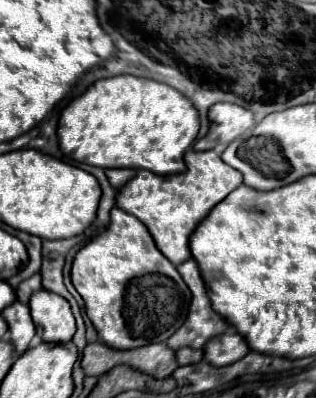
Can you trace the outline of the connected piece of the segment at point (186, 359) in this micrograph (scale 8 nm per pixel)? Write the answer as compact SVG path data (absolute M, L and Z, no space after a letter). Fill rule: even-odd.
M181 347L175 351L175 359L179 365L191 365L191 363L199 363L203 359L203 351L201 349L191 349L191 347Z

